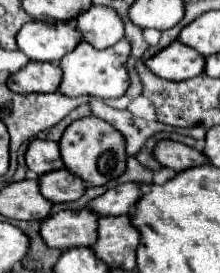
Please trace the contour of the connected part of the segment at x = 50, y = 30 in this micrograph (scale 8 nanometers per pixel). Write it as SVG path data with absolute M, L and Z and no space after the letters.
M38 22L24 24L16 36L18 48L36 62L58 62L64 54L78 46L78 30L72 22Z

